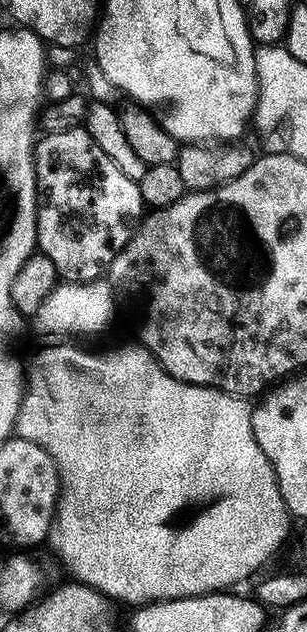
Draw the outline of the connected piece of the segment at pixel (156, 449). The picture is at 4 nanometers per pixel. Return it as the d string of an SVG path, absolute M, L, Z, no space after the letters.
M108 280L65 281L58 283L47 297L43 307L39 307L35 324L53 337L61 337L50 349L45 349L34 361L27 373L27 392L19 407L16 436L31 439L39 443L43 451L55 459L55 467L61 476L61 494L57 500L57 510L53 516L53 525L49 529L48 544L53 544L59 560L65 564L74 582L89 585L114 602L126 601L129 607L148 605L150 601L170 601L180 597L194 597L204 593L220 593L237 587L256 569L261 569L281 549L281 544L289 537L291 514L285 506L273 464L263 455L253 430L253 409L250 402L234 393L222 389L212 389L202 385L183 383L175 379L153 358L152 353L140 343L125 345L122 349L84 349L79 340L97 337L113 325L117 317L118 298Z

